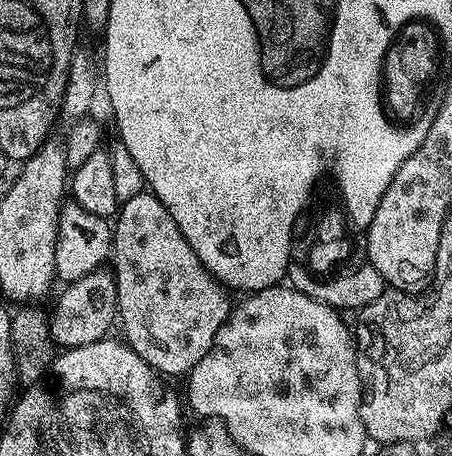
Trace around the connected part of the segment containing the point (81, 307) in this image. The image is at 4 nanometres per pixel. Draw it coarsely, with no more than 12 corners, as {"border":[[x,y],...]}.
{"border":[[114,272],[61,288],[50,315],[59,348],[107,338],[118,313]]}

